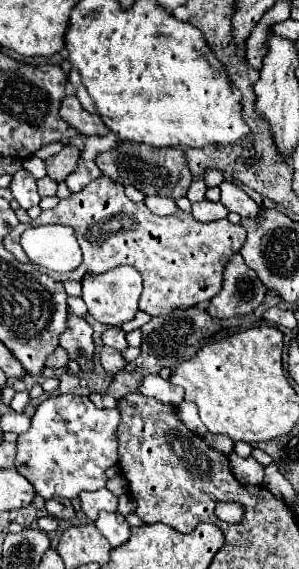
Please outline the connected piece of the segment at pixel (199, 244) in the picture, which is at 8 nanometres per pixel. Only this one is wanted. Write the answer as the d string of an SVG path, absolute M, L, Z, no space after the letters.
M104 176L90 182L88 186L82 188L82 192L62 198L56 208L42 212L37 220L30 222L30 226L33 227L47 224L72 226L80 242L80 248L84 252L84 260L78 270L67 273L48 272L49 276L58 282L66 282L66 280L82 282L86 274L104 274L116 266L134 266L144 278L144 290L142 290L138 308L150 316L160 316L164 312L172 312L174 308L190 308L210 300L222 288L222 268L226 266L228 258L236 254L246 240L246 232L242 230L242 226L240 224L234 226L226 218L202 224L194 220L192 214L182 210L178 210L172 216L154 216L144 206L144 202L128 200L124 196L124 186L114 184L112 180Z

